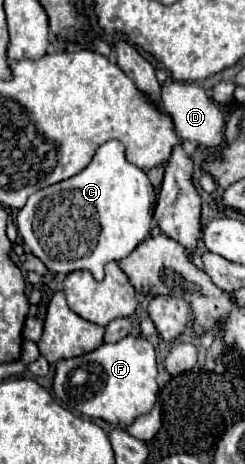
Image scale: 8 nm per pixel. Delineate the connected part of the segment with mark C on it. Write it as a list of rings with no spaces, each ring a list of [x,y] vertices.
[[[107,141],[101,145],[101,149],[97,149],[93,161],[81,173],[33,193],[17,215],[17,229],[31,253],[37,255],[49,267],[49,271],[67,275],[77,269],[89,269],[93,277],[101,281],[105,277],[103,267],[107,261],[127,257],[149,235],[153,207],[155,193],[147,175],[127,161],[121,141]]]

